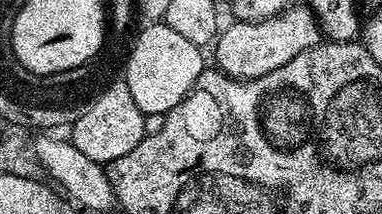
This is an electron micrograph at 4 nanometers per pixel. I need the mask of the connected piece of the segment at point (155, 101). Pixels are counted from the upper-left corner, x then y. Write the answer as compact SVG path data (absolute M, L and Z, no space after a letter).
M153 22L145 27L136 33L141 37L141 44L132 44L135 50L133 64L129 64L129 84L133 84L131 98L135 98L135 106L139 106L146 117L161 118L197 87L197 79L205 71L207 61L201 57L202 49L198 45L175 34L164 22Z

